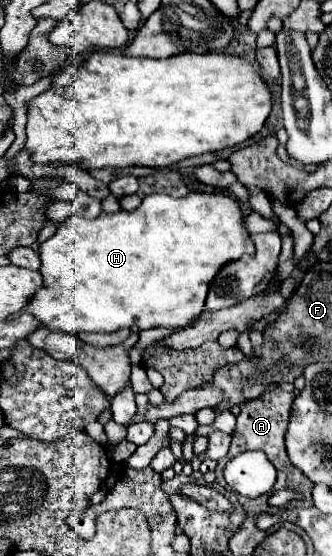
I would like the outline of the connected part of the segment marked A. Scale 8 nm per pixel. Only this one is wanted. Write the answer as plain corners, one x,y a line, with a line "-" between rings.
265,393
259,399
241,403
239,405
241,413
237,415
237,427
235,427
235,433
233,433
231,449
229,449
229,455
223,459
223,463
227,465
235,455
243,453
243,451
253,451
253,449
263,451
267,455
267,459
273,463
273,467
277,469
275,491
285,489
285,487
293,487
295,491
303,493
305,507
309,507
311,505
313,483
289,461
287,451
285,451
285,443
283,443
283,435
285,435
285,429
287,429
287,419
289,419
289,409
291,409
293,399
295,399
295,393

